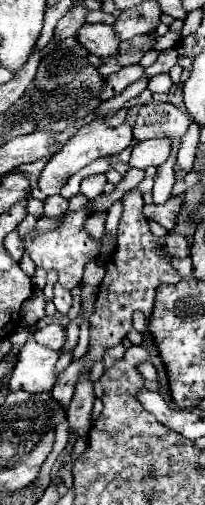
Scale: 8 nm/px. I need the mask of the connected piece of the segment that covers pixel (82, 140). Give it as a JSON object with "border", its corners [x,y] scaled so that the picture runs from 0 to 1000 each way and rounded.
{"border":[[[488,234],[429,250],[410,250],[371,269],[351,269],[351,277],[283,301],[254,309],[254,317],[224,325],[224,333],[195,345],[185,356],[185,372],[205,376],[215,388],[263,388],[293,384],[293,372],[322,364],[322,356],[371,345],[380,337],[400,337],[410,329],[449,325],[468,313],[498,309],[537,309],[537,305],[576,305],[605,293],[624,293],[644,285],[644,253],[624,246],[595,246],[576,253],[537,253],[527,250],[527,234]]]}

